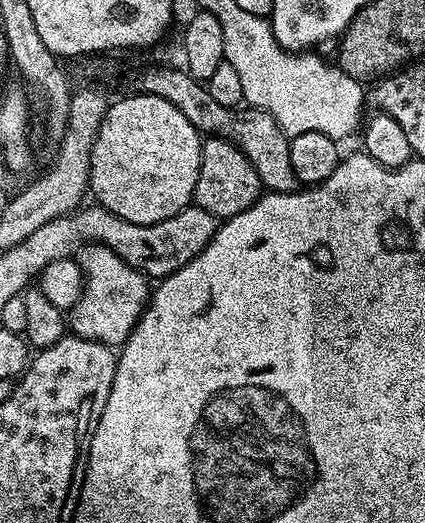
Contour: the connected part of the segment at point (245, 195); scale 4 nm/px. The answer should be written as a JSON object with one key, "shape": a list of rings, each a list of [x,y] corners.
{"shape":[[[209,137],[201,144],[201,164],[199,165],[199,181],[195,181],[193,203],[207,209],[207,213],[224,221],[243,213],[255,201],[261,198],[263,188],[259,181],[259,173],[255,173],[255,165],[247,161],[247,157],[234,143],[220,137]]]}

